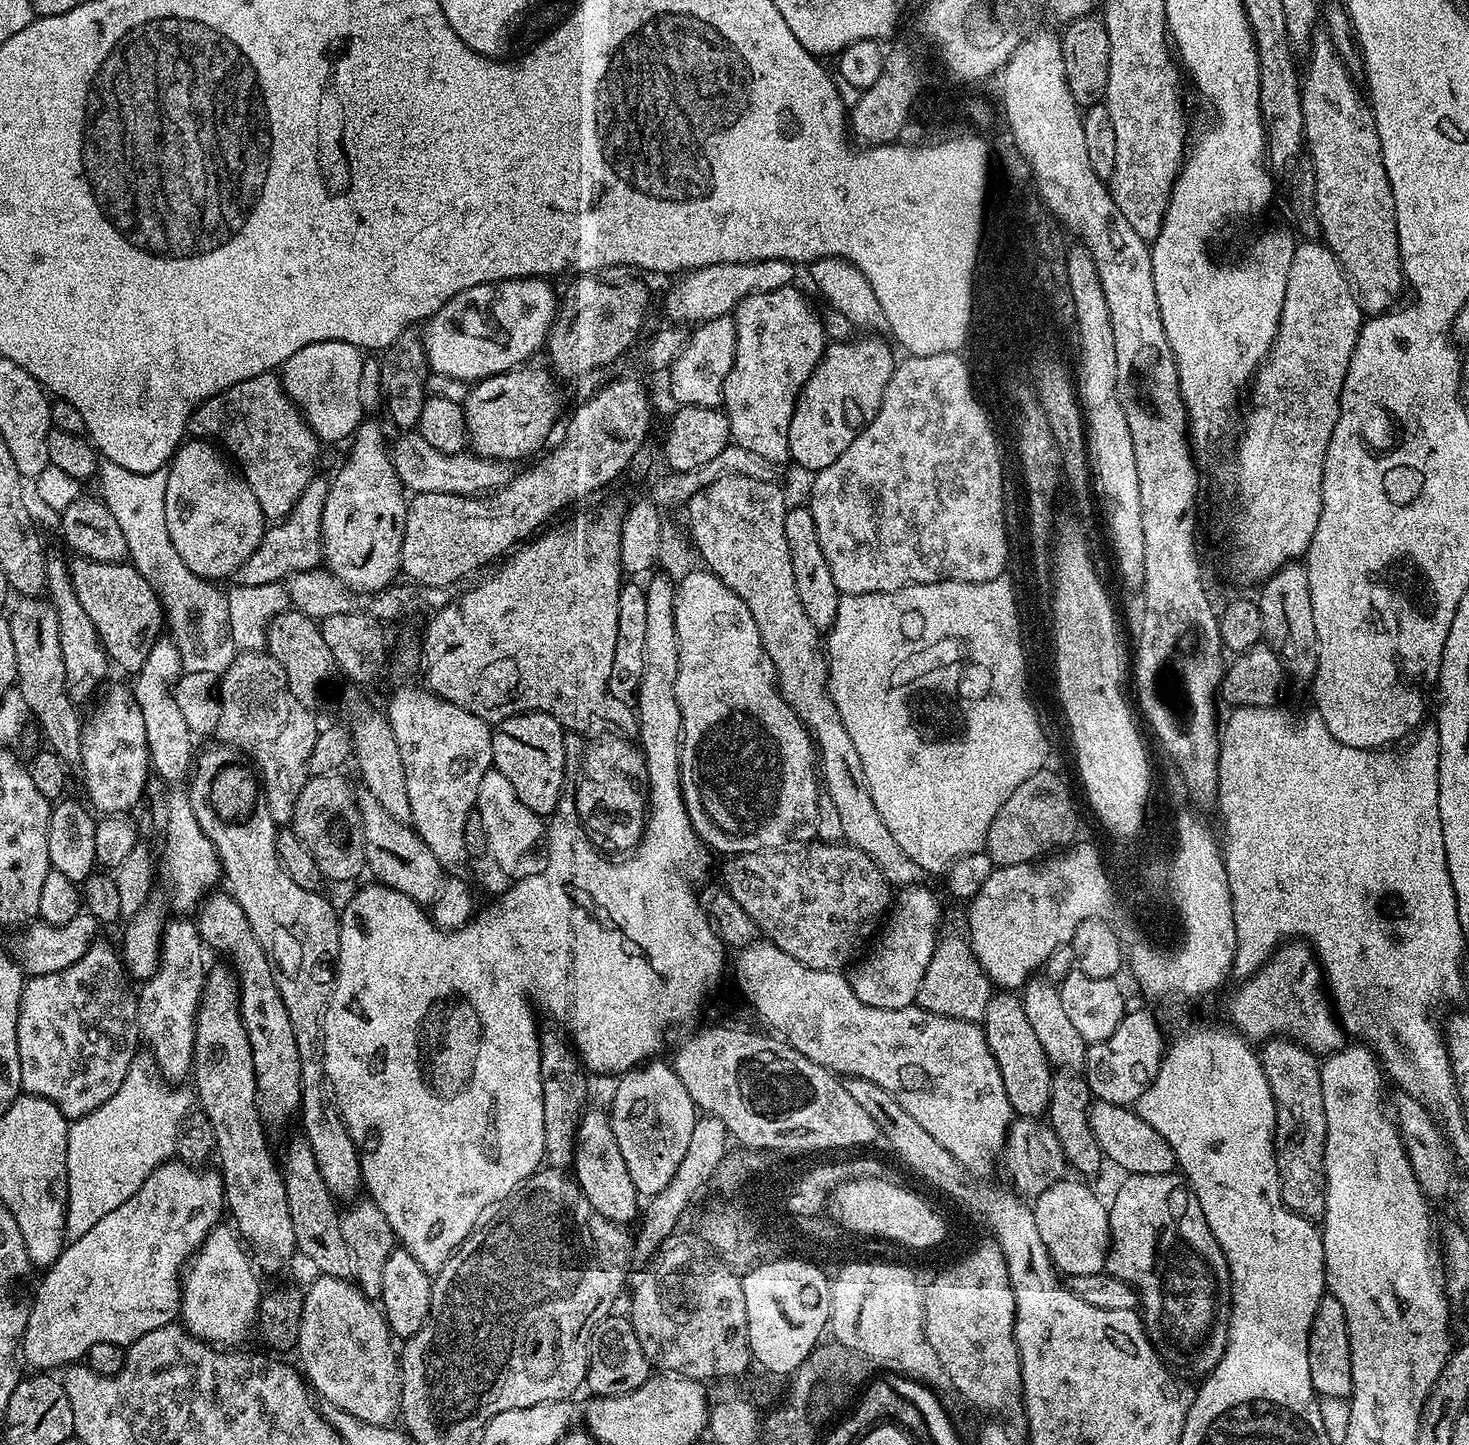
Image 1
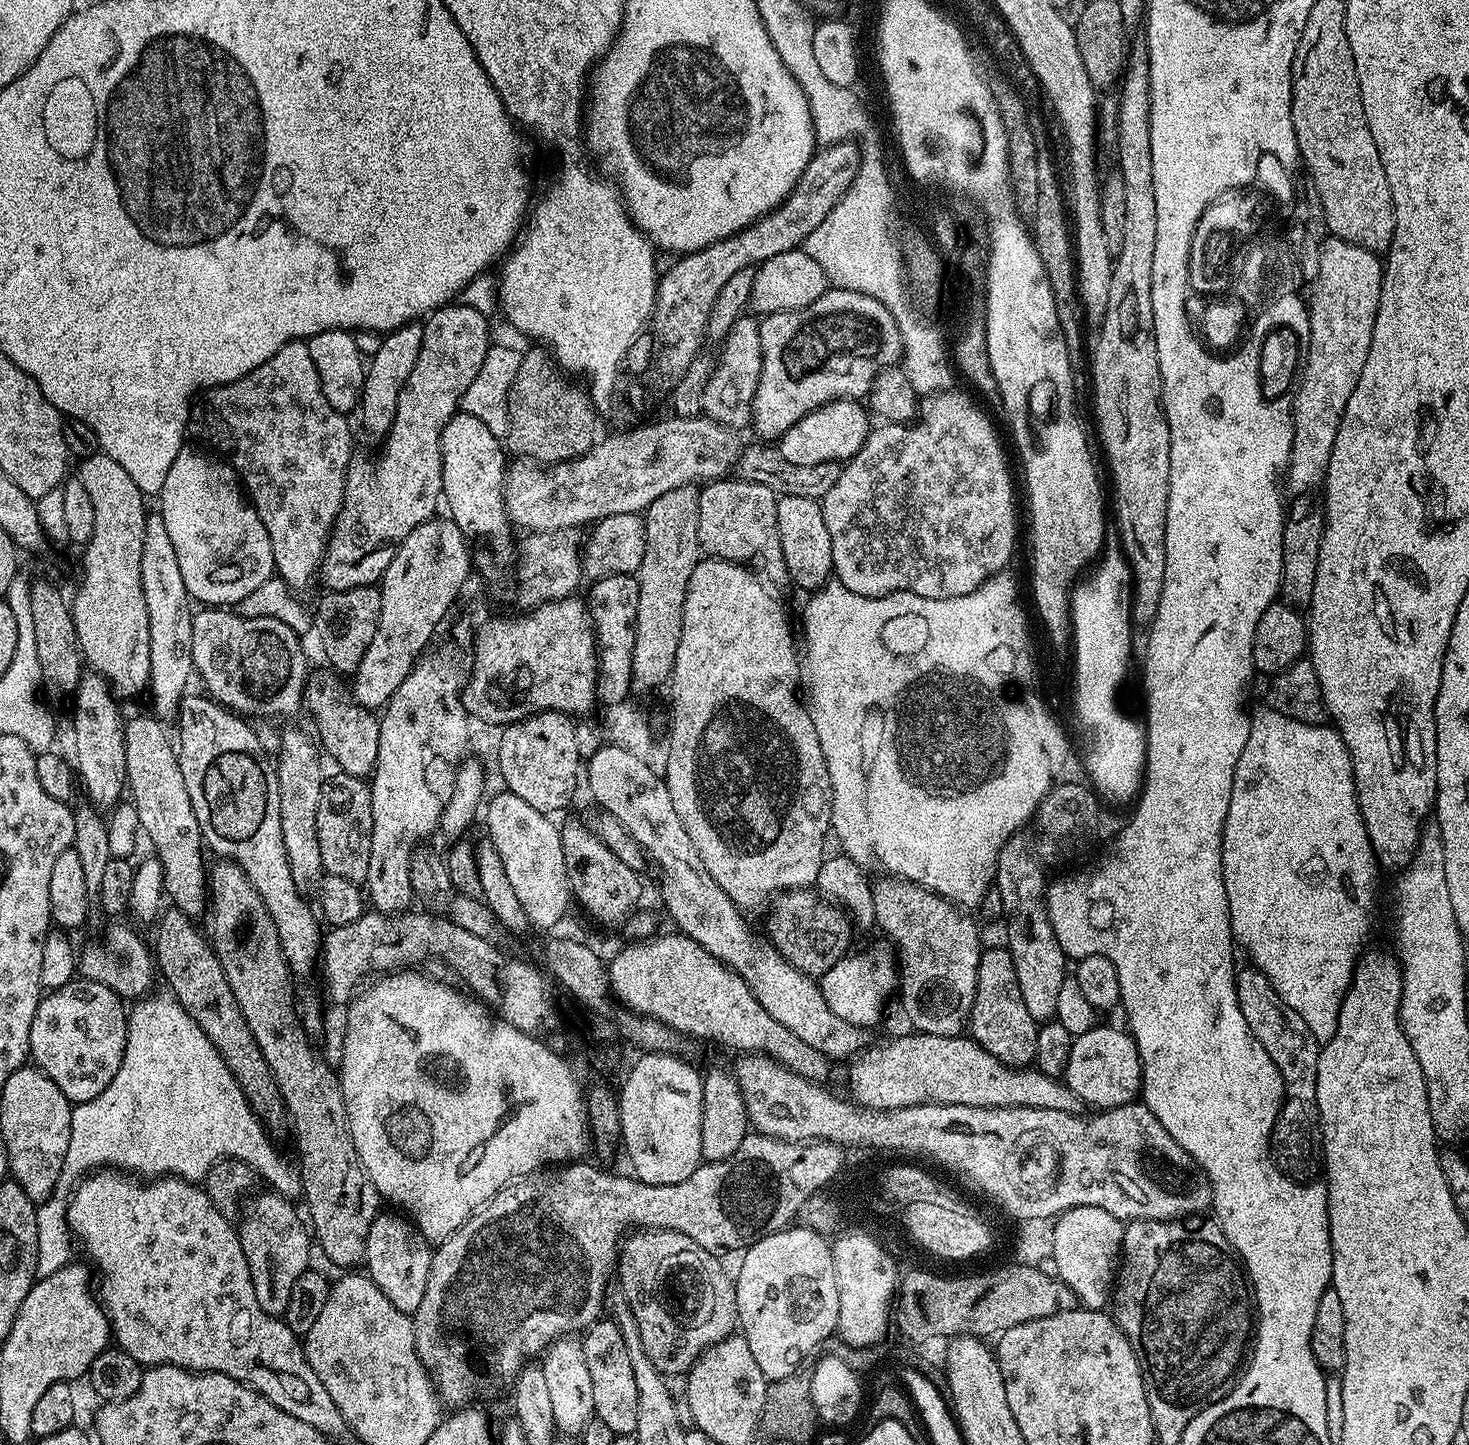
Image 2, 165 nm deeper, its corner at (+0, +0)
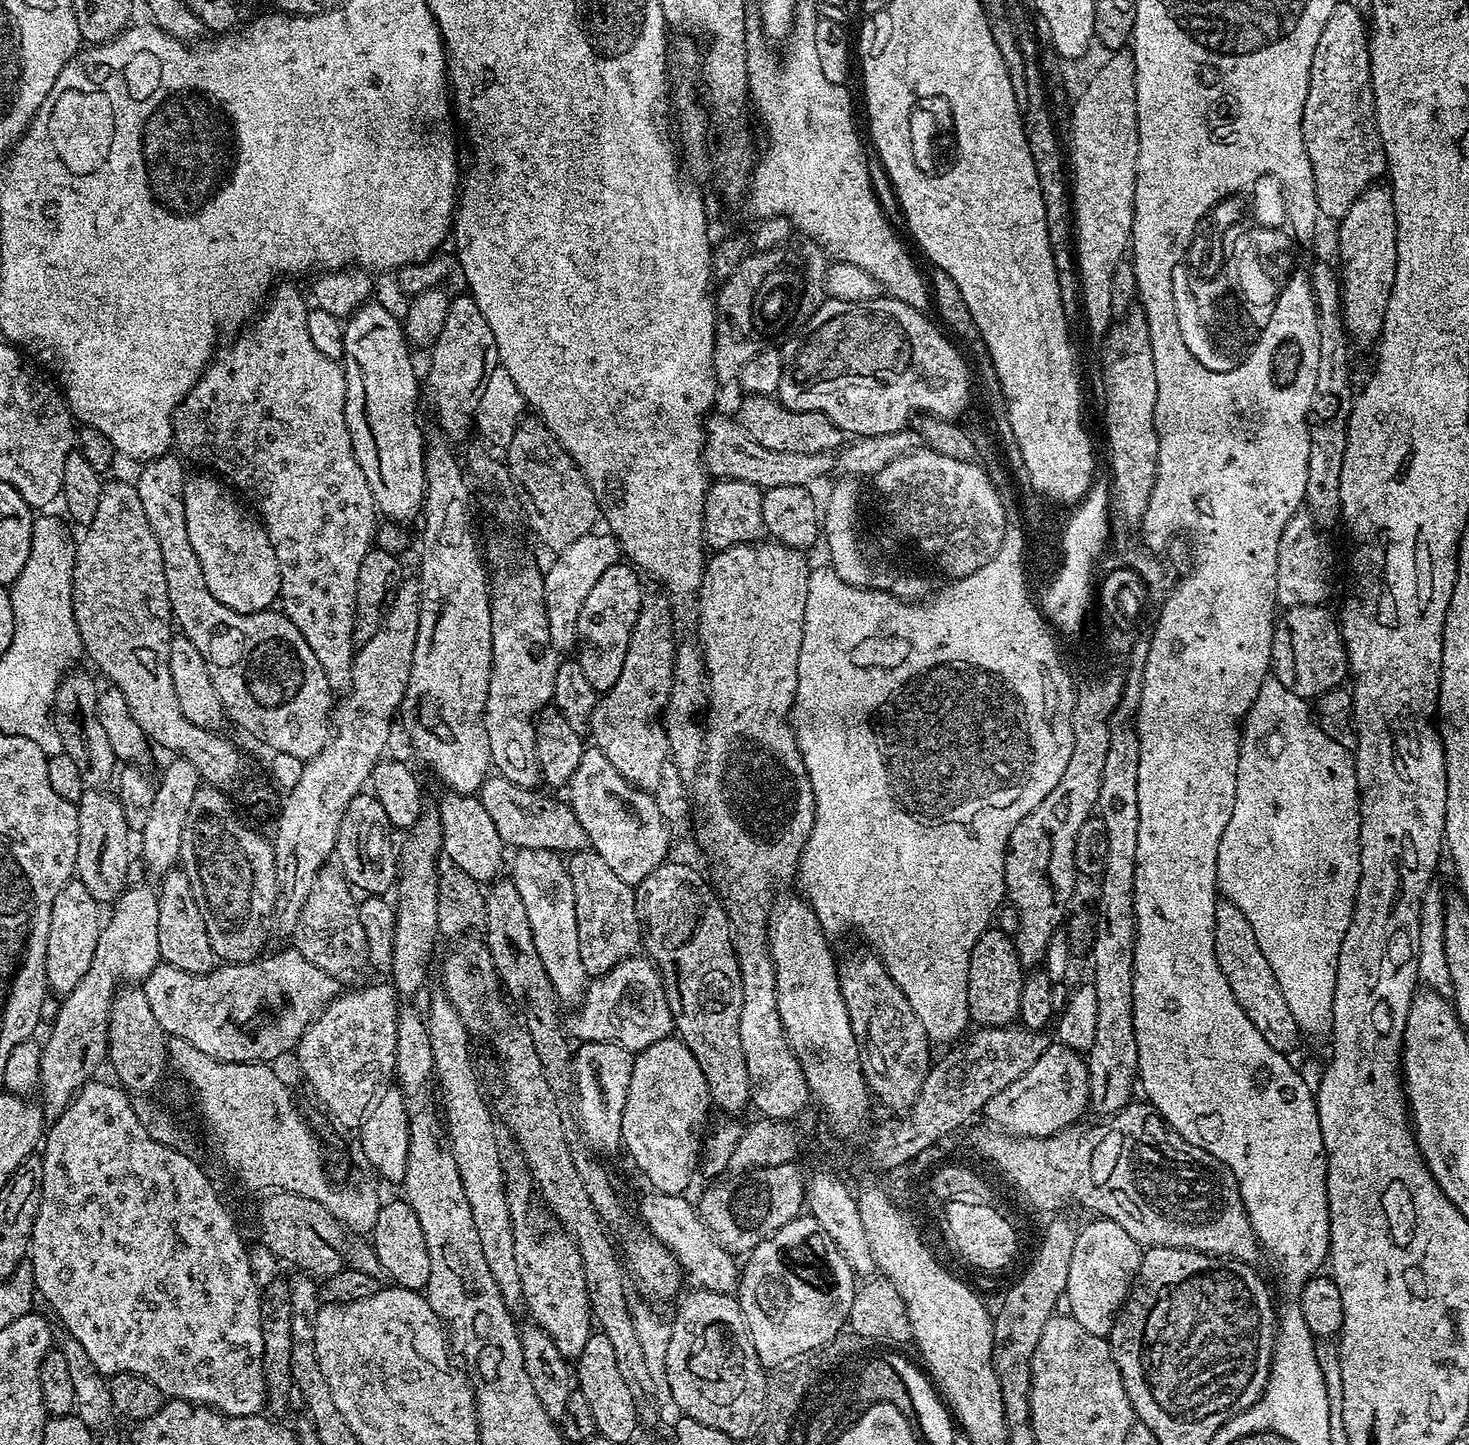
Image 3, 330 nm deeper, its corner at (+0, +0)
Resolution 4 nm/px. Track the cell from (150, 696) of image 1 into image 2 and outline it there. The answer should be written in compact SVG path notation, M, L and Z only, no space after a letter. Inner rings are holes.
M159 510L148 512L146 520L146 535L142 544L142 586L146 599L147 617L150 619L150 670L148 694L152 696L151 711L157 719L164 722L172 721L179 715L180 703L189 691L190 680L194 678L193 666L193 615L191 596L188 595L182 572L178 567L174 546L166 531L166 524Z

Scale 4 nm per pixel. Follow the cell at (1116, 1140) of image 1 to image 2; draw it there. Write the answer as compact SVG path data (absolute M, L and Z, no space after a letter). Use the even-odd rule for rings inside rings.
M913 1031L912 1036L898 1036L888 1042L865 1047L848 1065L848 1088L851 1099L861 1107L900 1109L924 1104L960 1104L979 1108L1036 1108L1061 1110L1081 1115L1086 1108L1068 1086L1035 1068L1012 1068L982 1050L971 1037L939 1036Z

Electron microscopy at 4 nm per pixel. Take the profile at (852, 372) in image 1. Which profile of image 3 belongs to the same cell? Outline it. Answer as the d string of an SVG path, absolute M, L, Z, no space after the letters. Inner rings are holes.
M745 395L743 399L738 423L744 427L746 434L750 434L750 438L754 438L754 442L766 446L766 450L787 450L789 454L832 454L845 443L845 433L834 426L826 414L790 410L782 406L779 399L770 396Z

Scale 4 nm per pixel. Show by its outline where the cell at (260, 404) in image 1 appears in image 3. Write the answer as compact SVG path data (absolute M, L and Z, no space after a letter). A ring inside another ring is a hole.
M277 283L267 297L259 315L233 339L237 340L229 348L221 347L213 356L208 367L198 378L196 385L186 394L186 398L177 406L176 412L172 416L172 439L175 451L185 461L191 462L193 460L196 464L205 464L208 467L205 469L219 474L237 493L244 492L243 499L258 513L276 551L278 570L280 571L278 600L281 605L284 603L282 605L284 615L290 622L294 622L294 626L298 626L298 634L302 634L302 638L306 638L310 650L314 650L314 658L318 658L318 662L322 665L322 670L328 679L328 687L333 690L344 690L352 680L352 660L358 651L358 645L352 639L354 622L356 621L358 570L362 566L362 558L366 558L366 554L374 547L374 537L378 527L378 509L372 497L370 482L366 482L366 474L362 474L362 466L358 466L358 458L354 458L350 430L346 426L344 369L337 361L331 360L313 345L307 325L309 305L304 305L303 294L292 284L295 283Z

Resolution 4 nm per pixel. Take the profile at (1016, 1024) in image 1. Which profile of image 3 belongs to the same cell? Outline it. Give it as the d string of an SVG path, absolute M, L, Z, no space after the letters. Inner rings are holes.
M990 926L974 942L968 971L968 1015L971 1023L986 1028L1002 1028L1011 1025L1020 1015L1018 1001L1022 998L1022 982L1026 970L1020 965L1015 939Z

